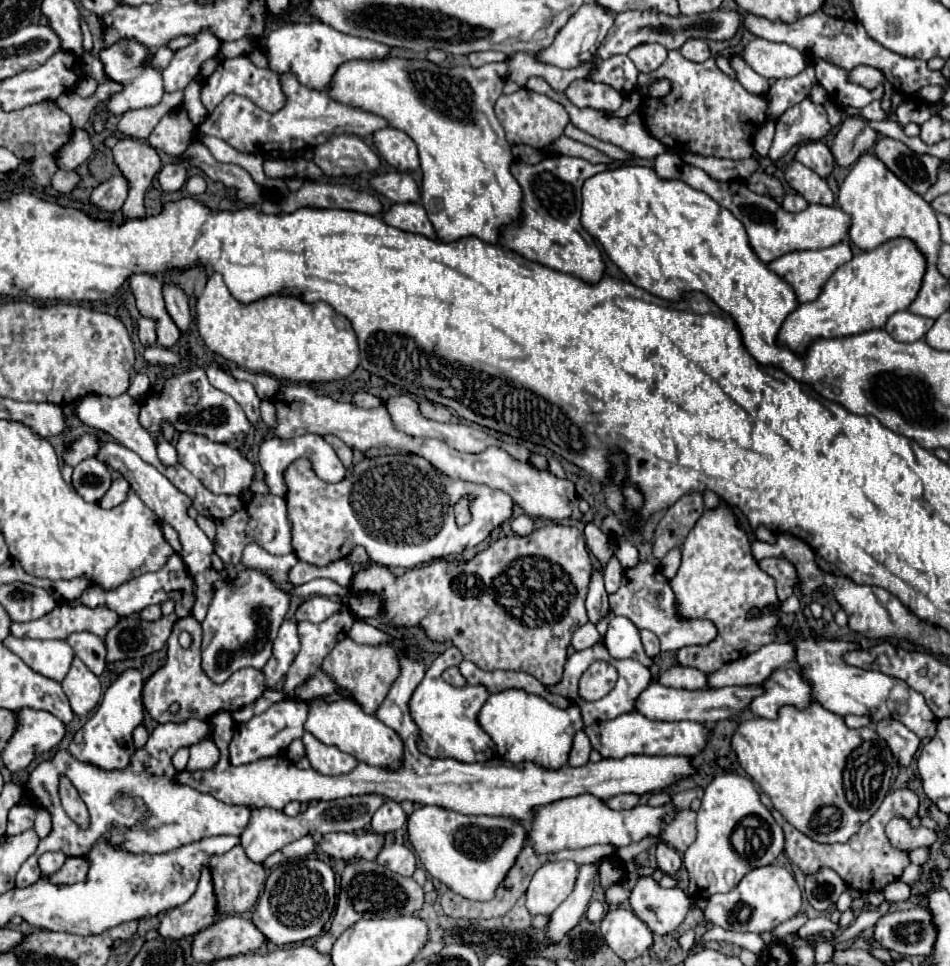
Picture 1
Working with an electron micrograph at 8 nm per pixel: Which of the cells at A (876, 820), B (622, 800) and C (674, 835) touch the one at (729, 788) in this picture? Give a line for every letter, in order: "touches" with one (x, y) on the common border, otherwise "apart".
A: touches (781, 830)
B: apart
C: touches (695, 834)

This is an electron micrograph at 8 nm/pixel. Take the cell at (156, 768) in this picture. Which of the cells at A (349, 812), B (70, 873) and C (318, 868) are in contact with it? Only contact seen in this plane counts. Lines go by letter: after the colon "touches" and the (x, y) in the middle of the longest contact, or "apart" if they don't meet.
A: touches (247, 821)
B: touches (77, 855)
C: apart

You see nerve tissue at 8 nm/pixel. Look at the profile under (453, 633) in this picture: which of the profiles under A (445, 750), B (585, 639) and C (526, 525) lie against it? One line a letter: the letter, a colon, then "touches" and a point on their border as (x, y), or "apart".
A: touches (460, 651)
B: touches (573, 633)
C: touches (525, 535)

